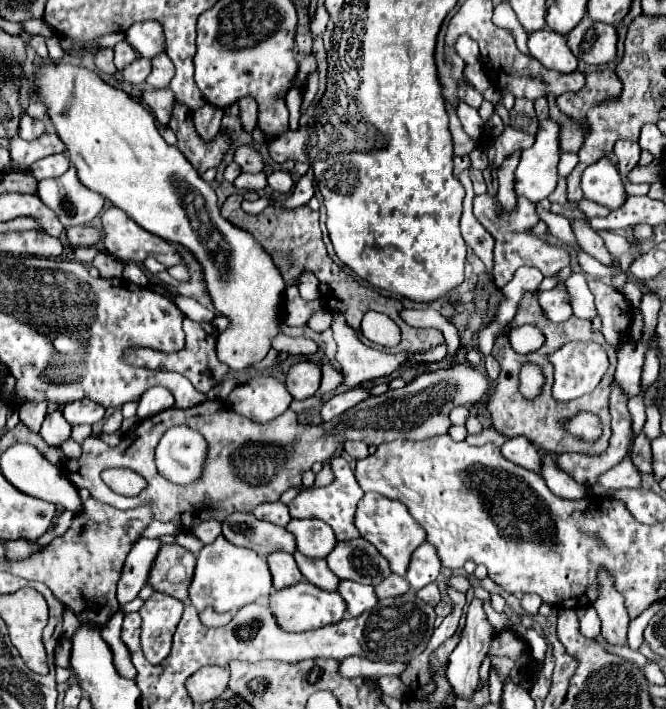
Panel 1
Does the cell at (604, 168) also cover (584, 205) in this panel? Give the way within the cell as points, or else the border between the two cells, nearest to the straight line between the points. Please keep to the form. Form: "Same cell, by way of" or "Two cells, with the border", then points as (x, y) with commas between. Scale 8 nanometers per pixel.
Two cells, with the border (584, 198), (589, 199), (589, 201), (594, 201), (599, 205), (608, 207), (610, 210)

